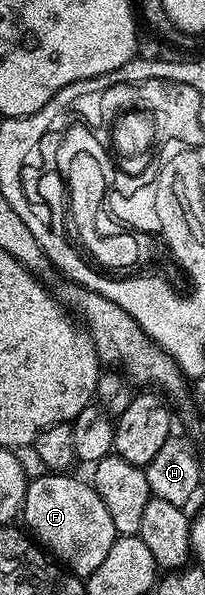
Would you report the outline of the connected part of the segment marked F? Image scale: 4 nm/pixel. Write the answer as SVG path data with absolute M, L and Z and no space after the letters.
M43 473L43 476L37 478L34 476L27 485L21 517L31 529L30 534L72 574L83 579L105 561L106 554L119 536L116 526L113 525L113 517L95 487L90 482L77 481L73 475L67 473Z

